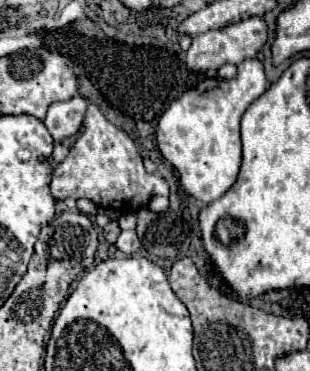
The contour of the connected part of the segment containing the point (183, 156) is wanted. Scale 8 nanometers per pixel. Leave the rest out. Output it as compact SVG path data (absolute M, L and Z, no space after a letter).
M247 58L239 64L237 78L211 78L197 84L193 90L187 90L177 98L159 118L155 132L157 148L163 158L175 166L181 186L191 196L209 204L233 186L241 166L241 116L247 106L267 90L267 86L263 64L255 58Z

